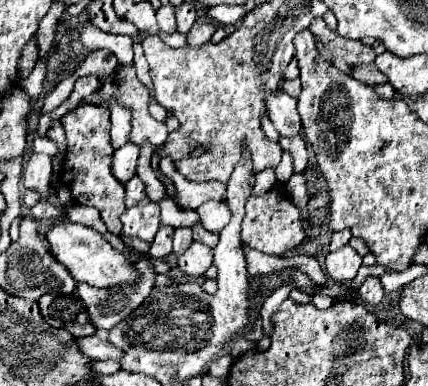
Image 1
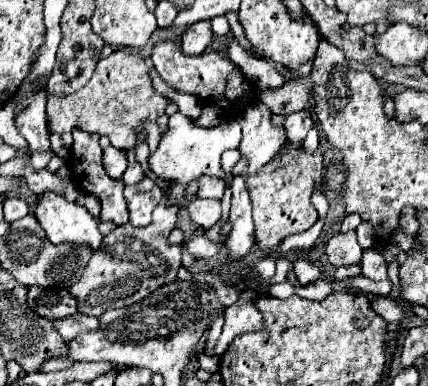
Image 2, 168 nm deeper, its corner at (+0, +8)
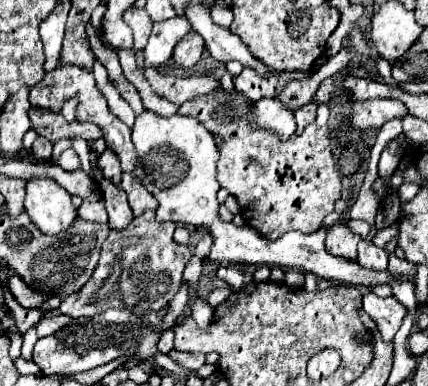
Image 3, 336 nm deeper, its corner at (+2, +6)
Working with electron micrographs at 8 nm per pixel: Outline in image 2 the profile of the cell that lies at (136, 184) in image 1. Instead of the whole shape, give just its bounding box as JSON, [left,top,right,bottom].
[122,152,144,186]

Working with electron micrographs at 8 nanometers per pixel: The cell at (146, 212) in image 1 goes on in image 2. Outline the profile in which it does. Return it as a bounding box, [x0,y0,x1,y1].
[124,178,162,226]

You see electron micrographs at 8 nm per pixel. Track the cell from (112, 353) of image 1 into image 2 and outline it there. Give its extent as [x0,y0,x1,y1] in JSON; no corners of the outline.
[52,314,100,340]

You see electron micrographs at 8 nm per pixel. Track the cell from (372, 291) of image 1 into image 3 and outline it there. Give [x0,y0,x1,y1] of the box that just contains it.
[356,240,388,270]

